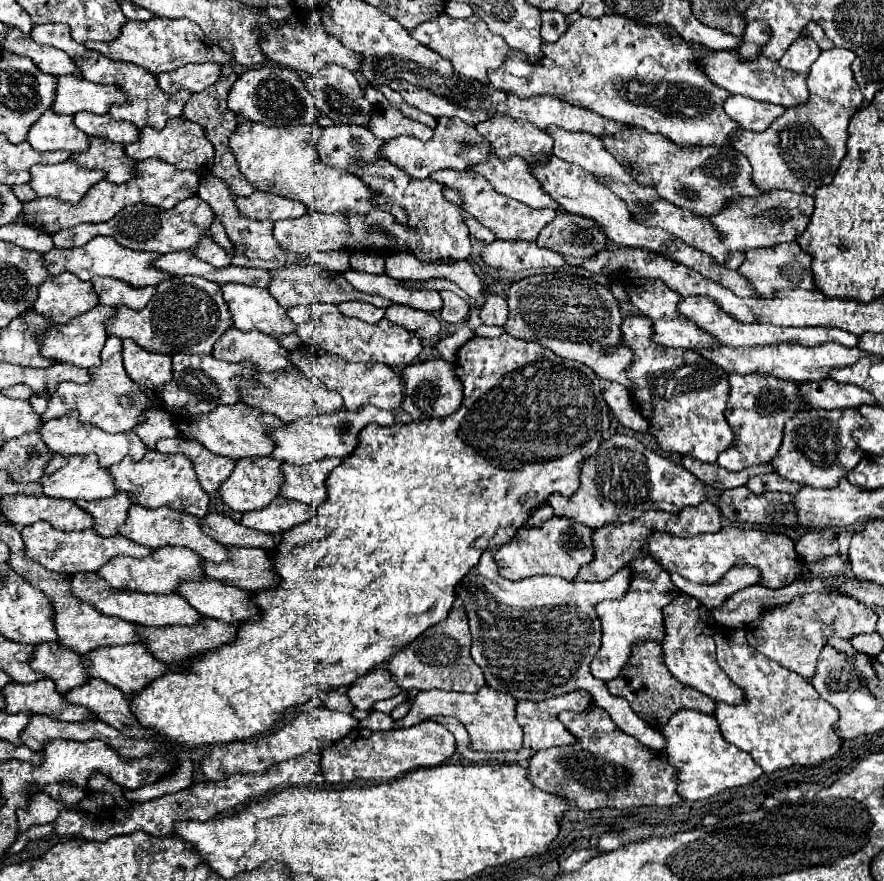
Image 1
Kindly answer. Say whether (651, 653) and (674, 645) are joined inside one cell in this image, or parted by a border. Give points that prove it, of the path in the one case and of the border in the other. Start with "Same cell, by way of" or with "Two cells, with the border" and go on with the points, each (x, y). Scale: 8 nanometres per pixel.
Two cells, with the border (661, 644), (664, 665), (668, 668), (668, 671), (680, 683), (685, 683), (697, 689), (715, 702)

